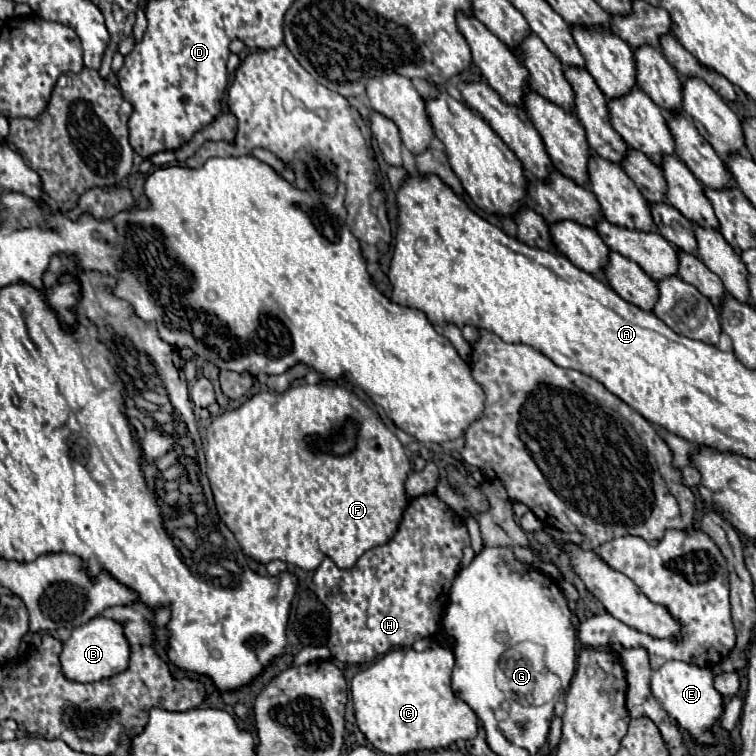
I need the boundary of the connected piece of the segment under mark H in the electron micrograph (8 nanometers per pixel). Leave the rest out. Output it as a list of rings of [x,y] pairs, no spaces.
[[[435,494],[411,498],[397,534],[389,544],[367,550],[351,570],[339,570],[333,560],[325,558],[313,574],[315,594],[329,610],[329,650],[339,662],[369,664],[393,648],[409,648],[419,638],[433,636],[447,608],[451,584],[461,570],[463,548],[469,546],[469,532],[463,520]]]

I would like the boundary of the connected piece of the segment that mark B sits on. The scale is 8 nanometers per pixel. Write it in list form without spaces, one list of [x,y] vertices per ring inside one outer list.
[[[97,616],[91,618],[87,624],[73,630],[69,640],[63,644],[63,652],[59,656],[61,660],[61,672],[67,676],[67,680],[75,682],[97,682],[109,676],[115,676],[127,668],[129,662],[129,644],[123,636],[121,624],[115,620]]]

